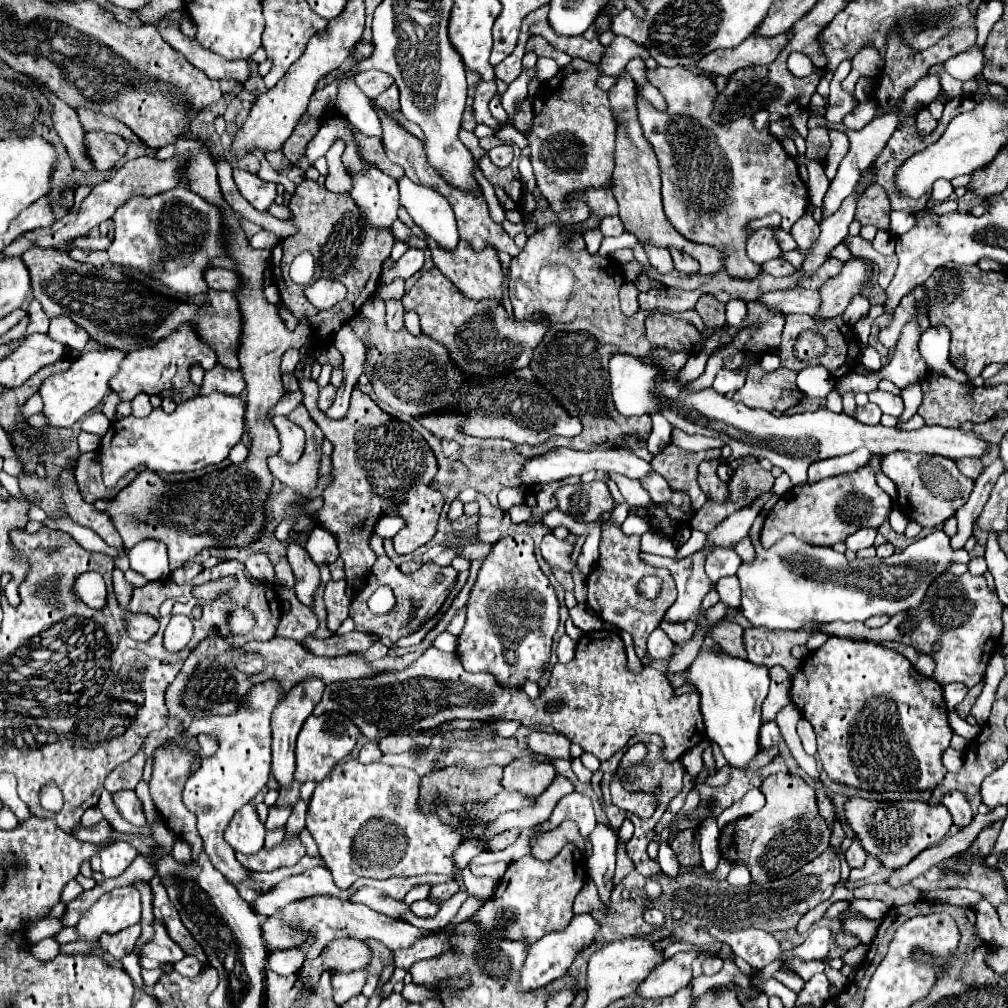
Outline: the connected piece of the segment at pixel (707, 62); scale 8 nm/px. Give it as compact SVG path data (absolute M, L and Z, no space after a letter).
M787 33L771 37L771 39L749 37L739 47L733 47L729 51L713 51L713 53L705 55L705 59L701 59L697 63L697 67L705 75L711 75L711 77L719 77L719 75L729 77L737 69L743 69L743 67L773 63L777 59L777 55L781 53L787 39L789 39Z

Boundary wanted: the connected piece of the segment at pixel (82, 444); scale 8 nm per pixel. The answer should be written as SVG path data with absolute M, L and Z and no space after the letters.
M81 432L78 436L78 446L81 452L94 451L99 447L101 438L91 433Z

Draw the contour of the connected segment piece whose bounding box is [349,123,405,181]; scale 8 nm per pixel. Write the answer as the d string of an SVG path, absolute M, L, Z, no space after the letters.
M349 123L349 129L353 131L353 139L359 147L359 157L365 165L369 167L377 167L381 169L383 173L387 173L389 177L393 177L395 181L399 181L405 173L401 167L397 167L395 163L391 163L383 151L383 145L381 145L381 139L379 137L367 137L363 135L359 129L355 129L351 123Z

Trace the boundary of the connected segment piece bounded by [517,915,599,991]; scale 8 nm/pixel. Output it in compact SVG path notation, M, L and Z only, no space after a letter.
M577 915L571 919L571 923L559 931L559 933L549 933L543 939L539 939L537 943L529 945L527 951L527 959L521 967L521 975L519 975L519 983L517 989L519 991L533 991L533 989L541 989L545 985L549 985L551 981L559 979L565 975L565 971L569 969L569 965L573 963L575 955L583 951L583 945L593 943L595 935L599 931L599 923L593 919L593 915Z

